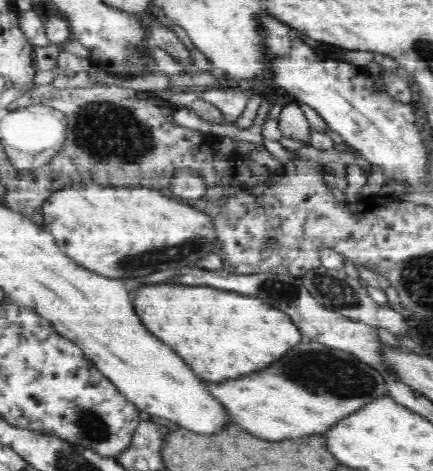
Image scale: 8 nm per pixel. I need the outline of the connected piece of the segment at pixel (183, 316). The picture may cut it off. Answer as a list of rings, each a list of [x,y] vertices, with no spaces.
[[[168,284],[145,286],[132,295],[146,329],[172,346],[203,380],[216,384],[262,372],[302,342],[300,328],[288,314],[255,296]]]

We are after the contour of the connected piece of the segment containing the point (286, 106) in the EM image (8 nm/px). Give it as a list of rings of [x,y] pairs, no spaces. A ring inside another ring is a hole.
[[[294,100],[285,101],[280,111],[277,119],[278,129],[280,129],[282,136],[290,138],[290,140],[304,142],[310,146],[313,130],[304,112],[302,112],[302,108],[300,108],[300,103],[298,104]]]

